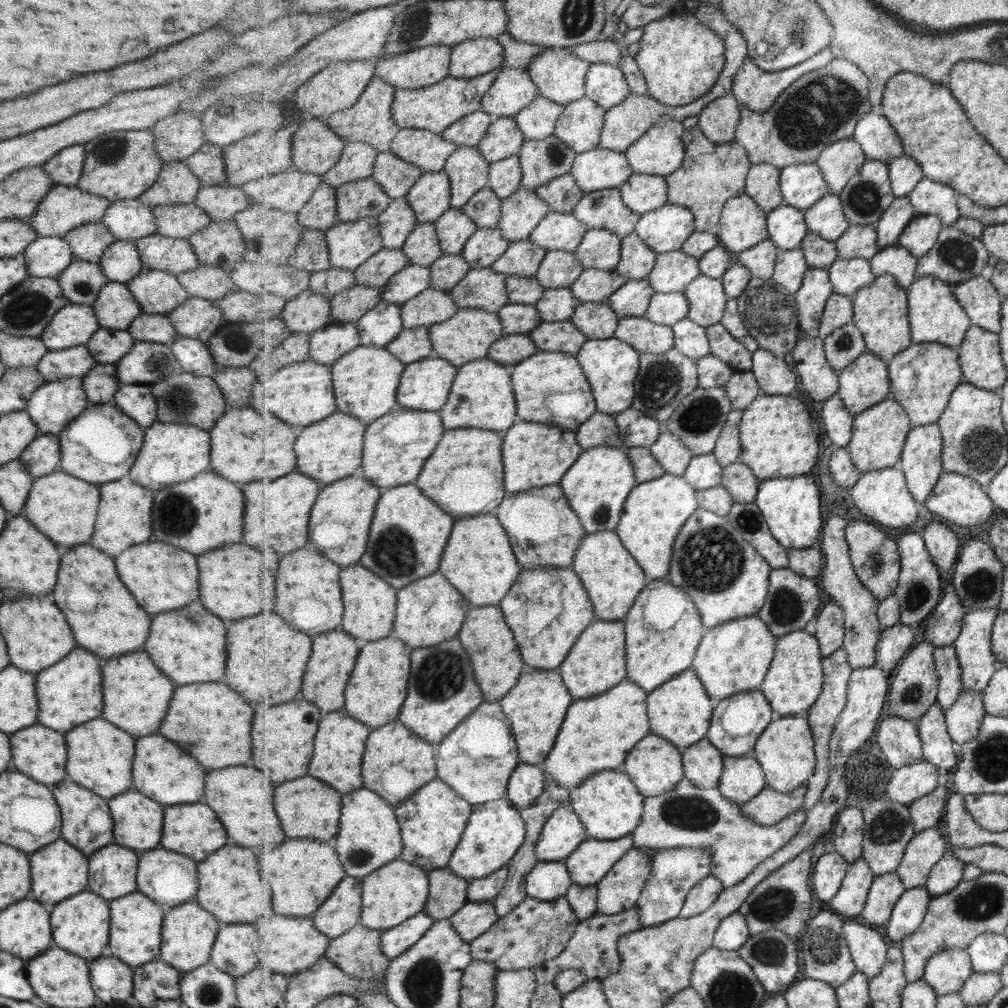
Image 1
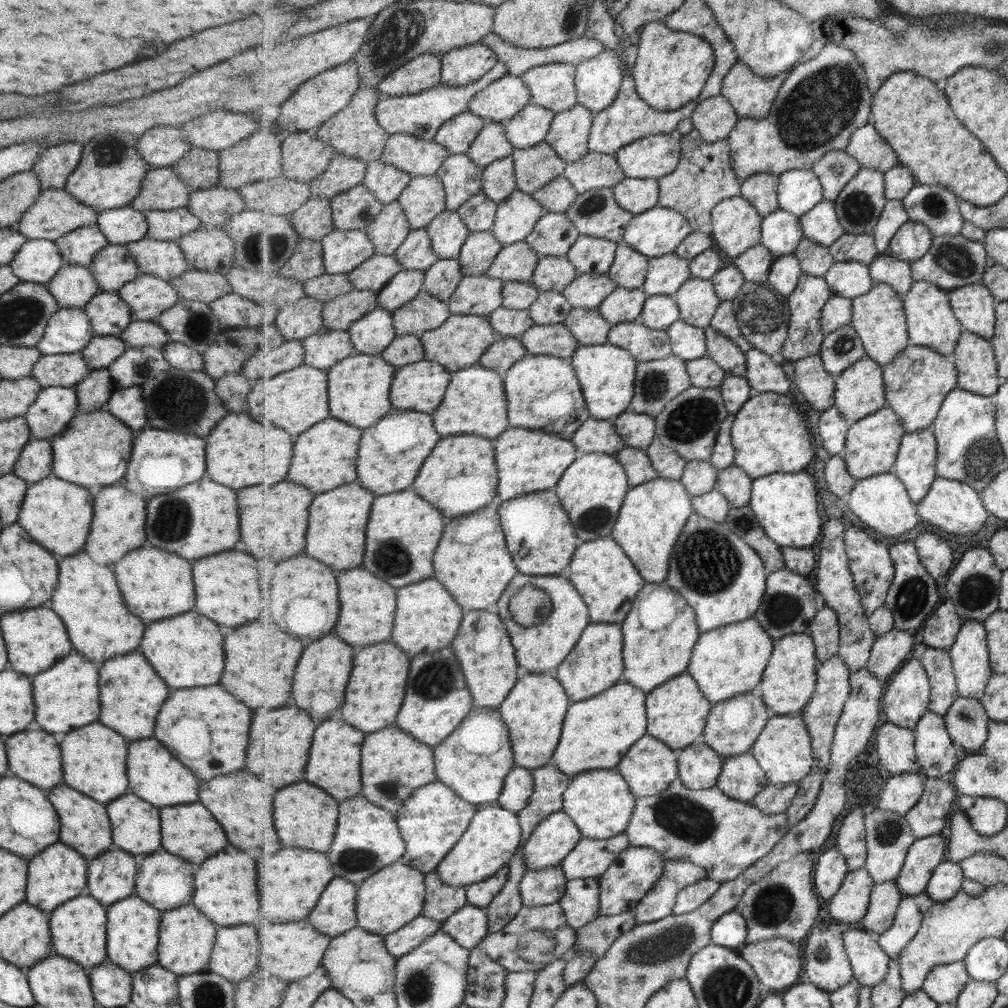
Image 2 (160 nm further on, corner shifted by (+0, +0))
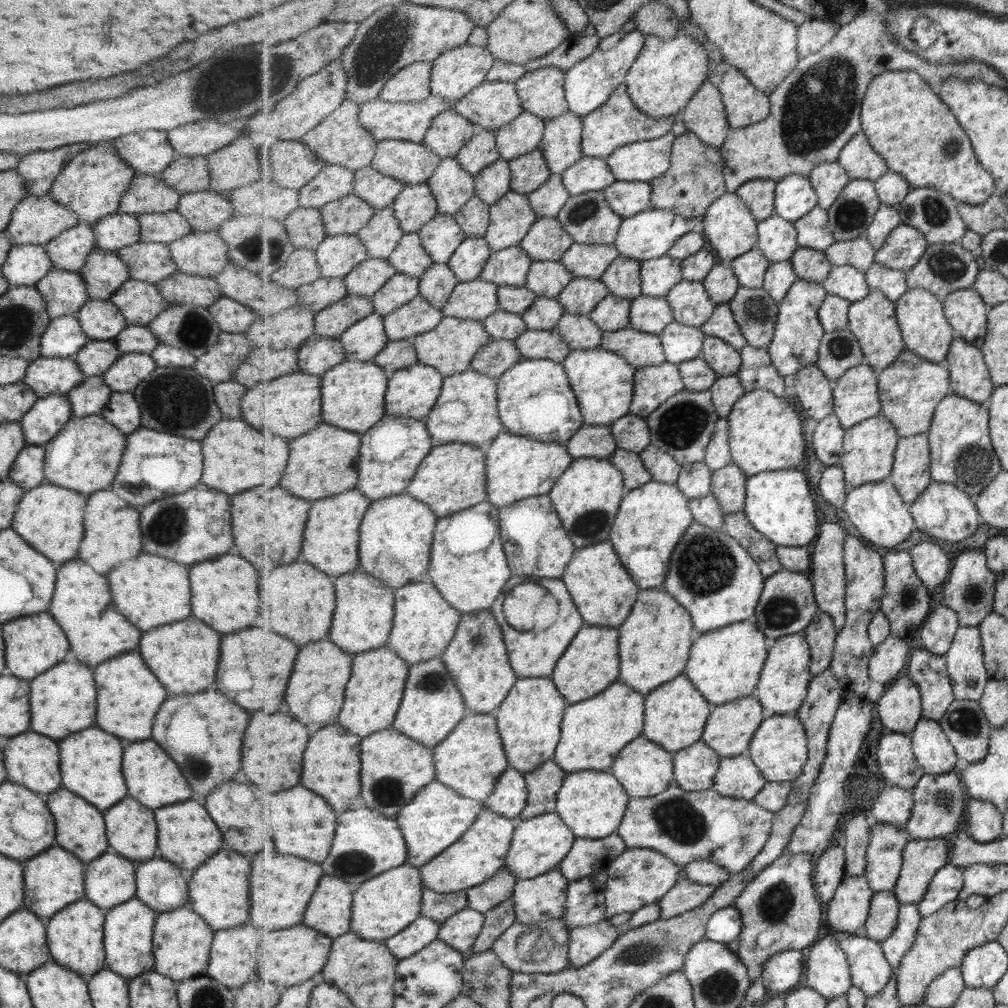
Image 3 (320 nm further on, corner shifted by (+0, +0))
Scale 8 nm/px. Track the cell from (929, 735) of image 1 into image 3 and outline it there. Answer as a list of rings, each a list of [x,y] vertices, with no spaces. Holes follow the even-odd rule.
[[[923,718],[910,735],[915,756],[926,774],[950,773],[955,768],[959,757],[940,721]]]

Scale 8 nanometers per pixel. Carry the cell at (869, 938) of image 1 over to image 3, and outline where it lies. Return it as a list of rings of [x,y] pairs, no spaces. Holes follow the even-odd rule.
[[[848,933],[840,945],[850,961],[853,985],[863,990],[868,998],[881,993],[895,975],[895,968],[889,964],[882,943],[867,935]]]

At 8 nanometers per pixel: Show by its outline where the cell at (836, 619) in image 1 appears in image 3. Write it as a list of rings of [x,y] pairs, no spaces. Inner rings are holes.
[[[821,610],[813,622],[803,631],[807,642],[810,643],[811,674],[813,676],[823,674],[831,668],[838,633],[838,627],[834,625],[834,618],[828,612]]]

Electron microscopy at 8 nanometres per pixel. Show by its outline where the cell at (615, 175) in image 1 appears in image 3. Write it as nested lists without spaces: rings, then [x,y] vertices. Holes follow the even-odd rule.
[[[586,155],[570,166],[562,176],[563,185],[572,197],[592,191],[605,191],[618,182],[605,159]]]

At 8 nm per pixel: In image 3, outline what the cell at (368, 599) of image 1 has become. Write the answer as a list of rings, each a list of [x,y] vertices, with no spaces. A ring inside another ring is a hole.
[[[362,569],[334,577],[333,582],[338,602],[330,641],[353,656],[386,646],[394,628],[396,607],[396,594],[391,584]]]

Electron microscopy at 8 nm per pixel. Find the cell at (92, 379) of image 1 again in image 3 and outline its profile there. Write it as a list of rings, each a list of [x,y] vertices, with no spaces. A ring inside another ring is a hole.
[[[101,376],[85,377],[83,382],[66,393],[71,414],[77,418],[99,414],[110,394]]]

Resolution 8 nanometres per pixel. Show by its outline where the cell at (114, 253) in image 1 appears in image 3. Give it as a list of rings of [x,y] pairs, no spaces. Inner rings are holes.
[[[97,248],[87,255],[77,273],[83,279],[88,299],[91,300],[108,300],[129,279],[127,267],[116,253]]]

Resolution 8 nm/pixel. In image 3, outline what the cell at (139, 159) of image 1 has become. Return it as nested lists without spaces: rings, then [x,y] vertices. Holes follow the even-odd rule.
[[[99,141],[64,164],[48,195],[63,208],[74,212],[79,223],[94,226],[100,218],[117,212],[119,197],[135,176],[135,172],[114,153],[112,141]]]

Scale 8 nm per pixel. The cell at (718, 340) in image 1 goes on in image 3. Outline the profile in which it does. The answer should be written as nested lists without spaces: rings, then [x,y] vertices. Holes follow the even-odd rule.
[[[706,335],[700,354],[706,359],[719,377],[737,375],[742,369],[742,353],[723,338]]]

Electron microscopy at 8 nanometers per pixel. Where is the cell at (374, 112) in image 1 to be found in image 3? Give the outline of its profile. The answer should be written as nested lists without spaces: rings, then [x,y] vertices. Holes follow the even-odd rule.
[[[346,99],[339,110],[335,110],[335,113],[331,114],[323,124],[310,130],[301,141],[305,142],[327,164],[345,166],[353,171],[372,166],[377,154],[378,140],[362,125],[361,117],[359,117],[361,113],[362,106],[359,103]]]

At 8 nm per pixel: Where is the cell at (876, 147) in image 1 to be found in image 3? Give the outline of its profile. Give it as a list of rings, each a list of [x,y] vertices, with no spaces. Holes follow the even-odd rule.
[[[859,131],[843,148],[838,161],[851,179],[868,179],[873,182],[890,171],[885,158],[871,146],[870,139]]]

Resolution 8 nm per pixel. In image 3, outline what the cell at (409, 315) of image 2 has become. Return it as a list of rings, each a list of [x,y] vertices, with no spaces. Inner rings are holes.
[[[419,294],[394,313],[384,316],[386,333],[391,341],[407,338],[413,340],[414,337],[437,328],[443,317],[445,314],[442,310]]]

